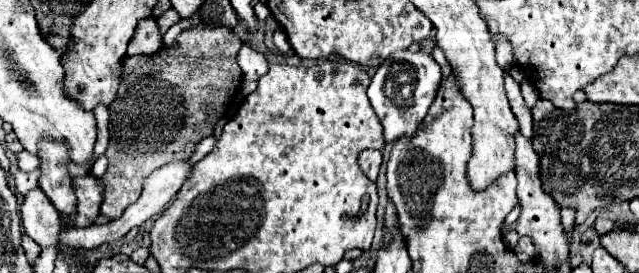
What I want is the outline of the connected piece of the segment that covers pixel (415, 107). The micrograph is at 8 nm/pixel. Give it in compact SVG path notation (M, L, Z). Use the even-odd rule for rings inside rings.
M409 50L395 52L395 54L391 54L391 56L377 68L377 72L375 72L373 80L371 80L371 86L369 86L369 90L367 90L367 94L369 94L371 106L375 108L375 114L379 116L381 124L385 126L385 140L399 140L399 138L403 138L403 136L413 136L413 134L419 130L419 122L425 120L425 116L427 116L427 112L429 112L435 96L437 96L439 84L441 84L441 68L439 68L439 64L437 64L431 56L427 56L427 54L423 54L423 52L415 52L415 54L409 52ZM395 62L399 62L399 64L409 64L409 66L413 68L413 72L415 72L415 78L413 78L413 94L411 94L411 100L405 102L405 104L395 104L391 98L387 98L387 94L385 94L385 90L383 90L385 80L387 80L387 76L389 76L389 70L391 70L391 66L393 66Z

